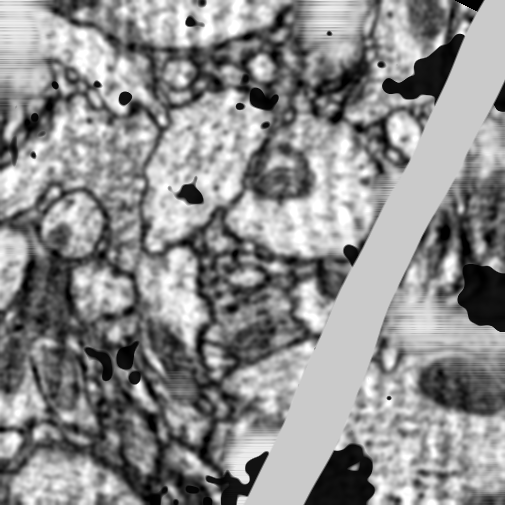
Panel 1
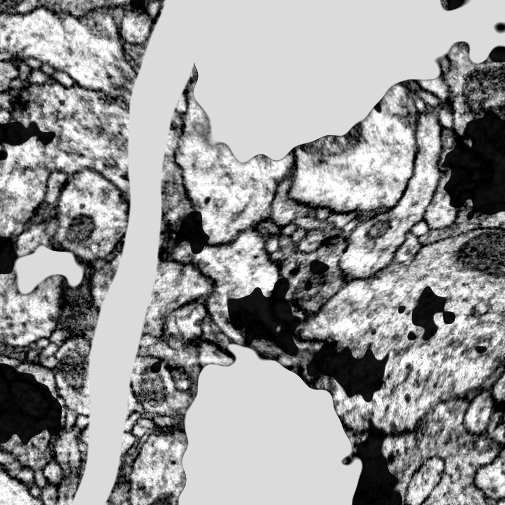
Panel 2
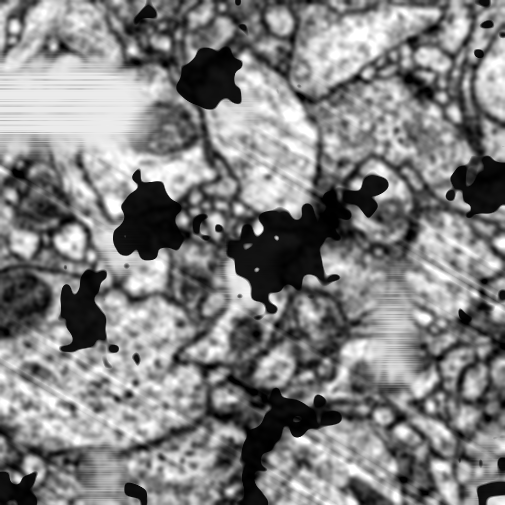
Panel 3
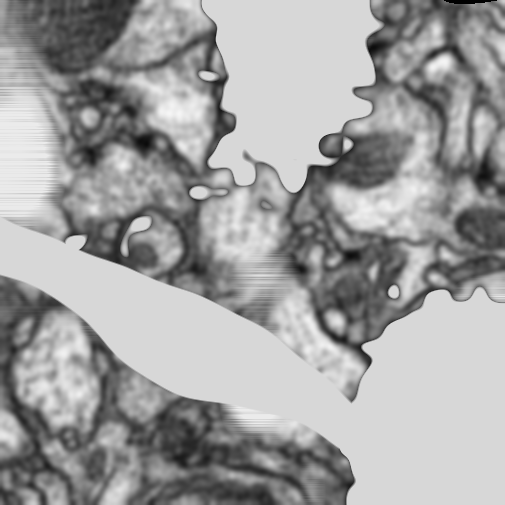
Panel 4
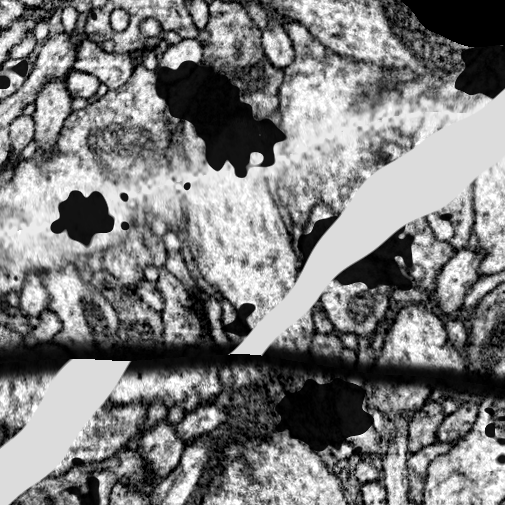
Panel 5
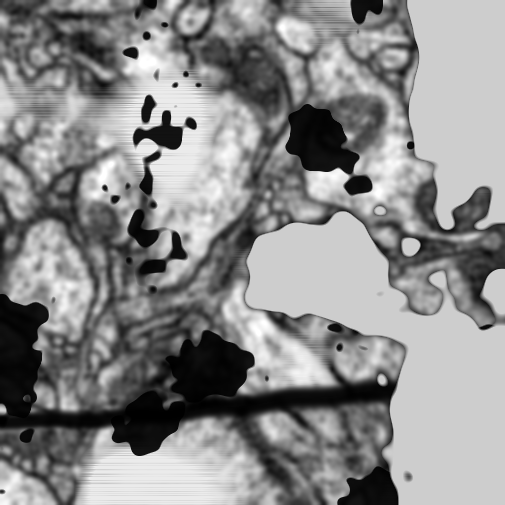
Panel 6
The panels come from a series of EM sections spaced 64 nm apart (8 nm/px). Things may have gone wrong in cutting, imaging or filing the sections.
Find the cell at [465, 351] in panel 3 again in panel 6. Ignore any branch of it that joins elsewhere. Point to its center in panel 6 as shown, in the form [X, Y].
[41, 394]

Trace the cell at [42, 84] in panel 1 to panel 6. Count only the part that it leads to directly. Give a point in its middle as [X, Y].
[38, 53]

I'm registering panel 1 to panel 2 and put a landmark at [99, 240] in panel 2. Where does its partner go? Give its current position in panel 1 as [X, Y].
[76, 246]

